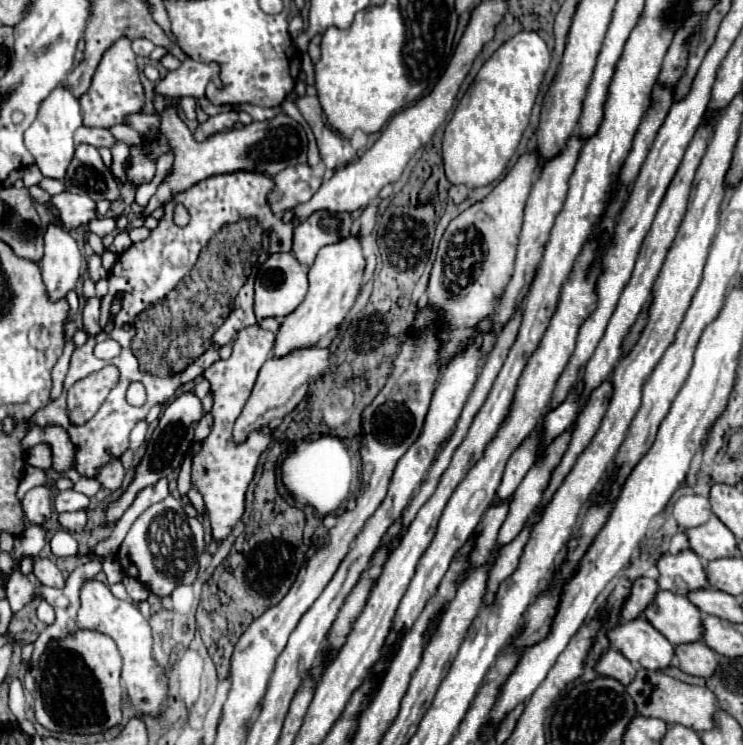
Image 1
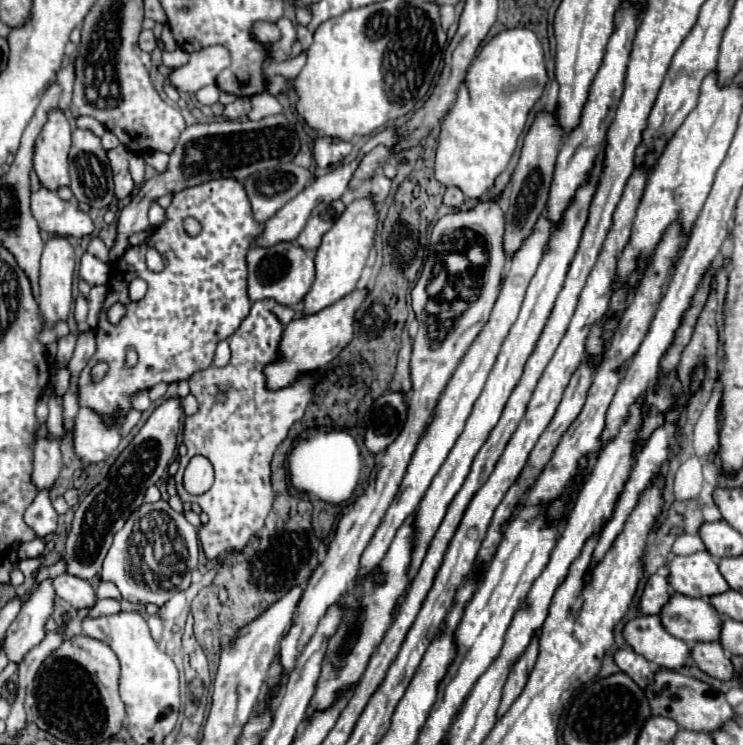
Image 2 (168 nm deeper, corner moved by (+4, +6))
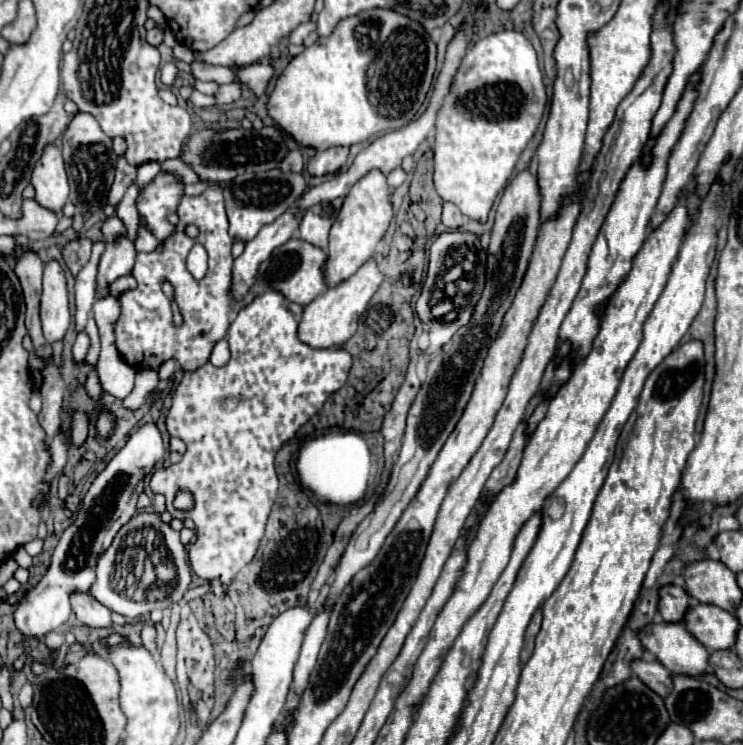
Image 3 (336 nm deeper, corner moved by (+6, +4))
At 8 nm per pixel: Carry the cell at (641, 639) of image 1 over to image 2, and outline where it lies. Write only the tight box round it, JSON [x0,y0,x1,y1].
[623,615,689,669]

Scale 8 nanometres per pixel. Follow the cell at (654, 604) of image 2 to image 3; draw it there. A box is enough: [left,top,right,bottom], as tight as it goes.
[659,585,689,623]

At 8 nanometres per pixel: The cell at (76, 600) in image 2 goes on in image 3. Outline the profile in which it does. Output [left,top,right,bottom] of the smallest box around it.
[71,593,111,627]

